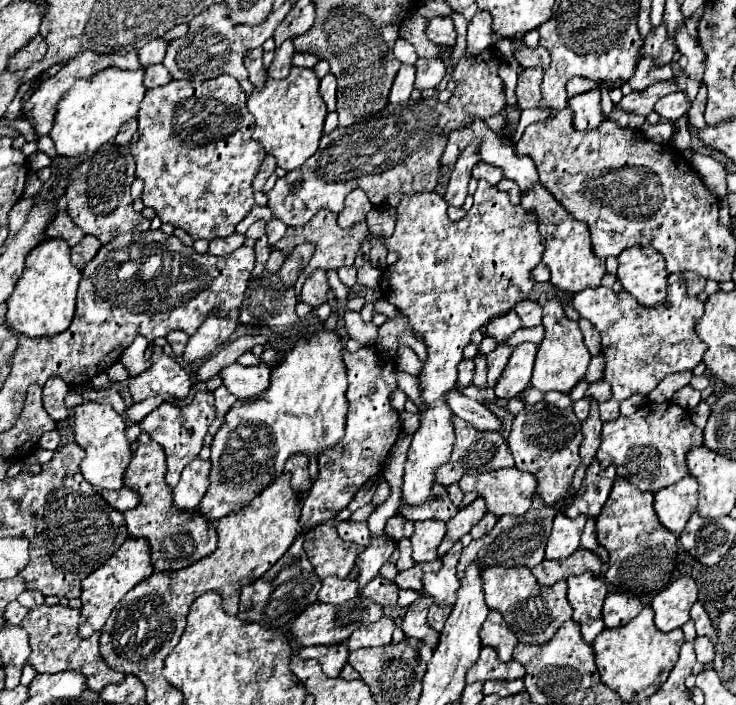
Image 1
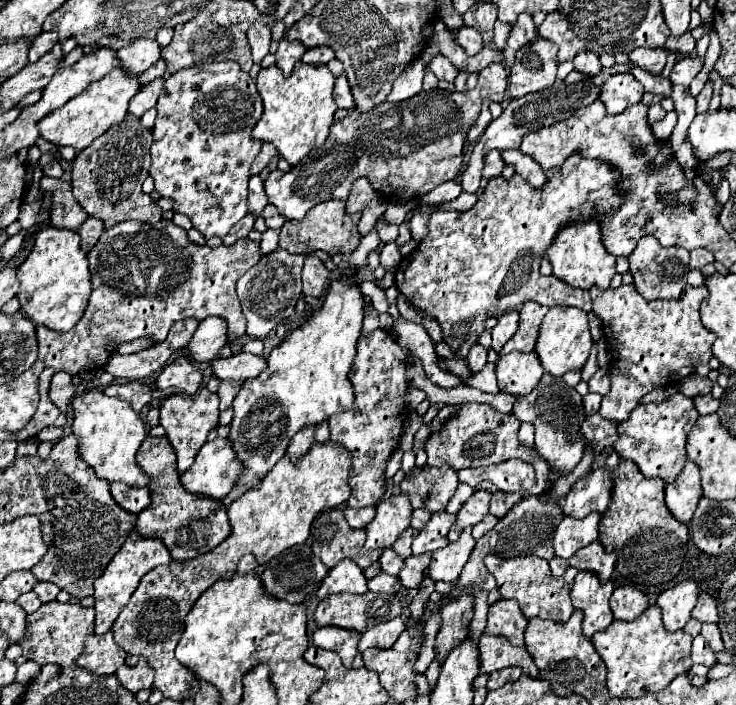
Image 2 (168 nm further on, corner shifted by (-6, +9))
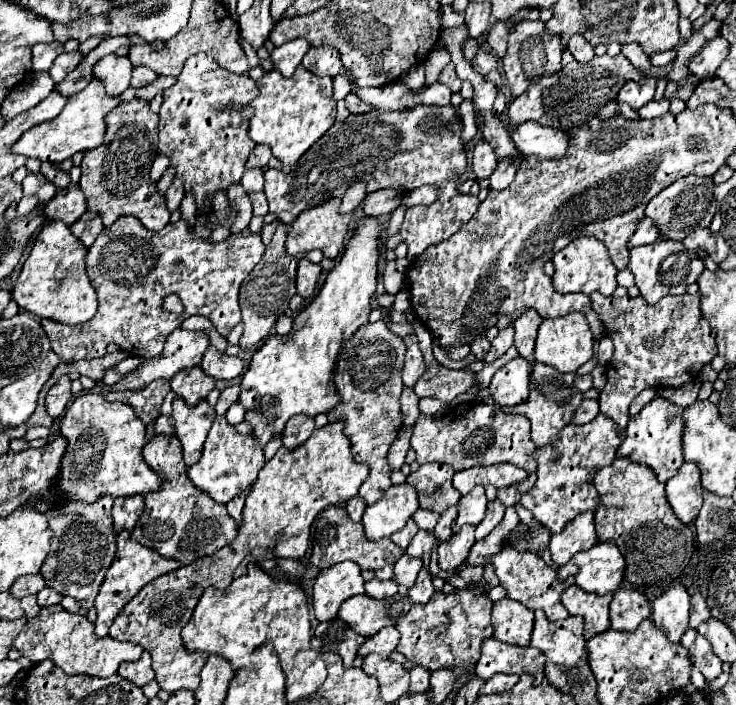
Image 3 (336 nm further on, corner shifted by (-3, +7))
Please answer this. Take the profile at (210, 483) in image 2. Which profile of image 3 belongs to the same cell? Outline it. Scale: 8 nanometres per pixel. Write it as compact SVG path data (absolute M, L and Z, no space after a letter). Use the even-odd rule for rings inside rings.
M218 417L206 437L202 457L196 465L188 469L188 479L204 493L208 493L218 503L228 503L232 497L242 493L256 481L258 471L264 467L262 447L252 435L240 435L224 417Z

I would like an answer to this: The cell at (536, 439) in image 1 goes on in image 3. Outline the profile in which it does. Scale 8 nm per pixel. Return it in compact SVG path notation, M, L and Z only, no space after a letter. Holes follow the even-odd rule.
M534 363L532 377L530 377L530 397L528 397L528 401L522 403L522 405L516 405L514 409L506 409L506 411L528 417L528 421L532 425L532 441L538 447L544 447L568 423L572 423L574 411L578 409L580 401L582 401L582 393L574 387L574 373L560 373L550 365Z

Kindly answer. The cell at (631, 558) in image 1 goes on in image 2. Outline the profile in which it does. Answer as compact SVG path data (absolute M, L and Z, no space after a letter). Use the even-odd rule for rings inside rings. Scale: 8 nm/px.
M621 459L619 467L611 473L611 479L613 479L613 493L611 493L611 503L599 521L599 541L603 543L605 549L613 549L617 553L617 571L625 579L629 579L633 587L647 593L649 601L653 603L663 589L671 587L671 581L681 571L681 565L687 553L689 533L687 533L687 539L683 539L685 523L677 521L665 505L665 481L663 479L643 477L631 459Z

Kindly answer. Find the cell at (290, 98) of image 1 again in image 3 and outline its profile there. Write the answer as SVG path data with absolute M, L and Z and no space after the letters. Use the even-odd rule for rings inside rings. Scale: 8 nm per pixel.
M300 65L288 79L278 71L268 71L258 81L258 89L260 95L252 101L254 117L250 119L248 137L254 143L270 145L272 155L284 165L294 165L334 123L336 99L332 97L332 77L314 75Z

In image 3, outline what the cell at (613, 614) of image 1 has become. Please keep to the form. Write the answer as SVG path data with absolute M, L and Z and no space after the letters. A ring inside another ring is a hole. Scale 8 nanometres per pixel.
M618 589L610 603L612 629L636 631L636 627L650 617L648 599L634 589Z

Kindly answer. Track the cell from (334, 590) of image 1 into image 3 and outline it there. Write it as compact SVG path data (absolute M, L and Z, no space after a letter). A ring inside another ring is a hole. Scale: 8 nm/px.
M352 561L336 563L328 569L322 569L314 583L314 615L318 621L334 619L342 601L352 595L364 593L364 579L360 575L360 567Z

